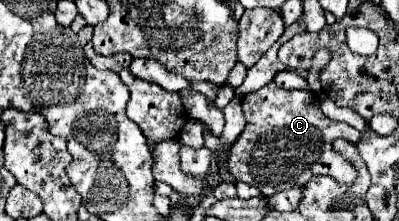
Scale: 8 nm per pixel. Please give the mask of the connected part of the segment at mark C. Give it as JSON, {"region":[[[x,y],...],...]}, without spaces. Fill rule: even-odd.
{"region":[[[271,81],[259,91],[245,95],[241,99],[241,107],[247,125],[233,145],[231,175],[235,175],[237,181],[245,181],[257,187],[263,195],[271,197],[273,193],[287,191],[297,185],[303,187],[313,175],[331,175],[341,183],[351,183],[357,177],[355,167],[333,151],[331,141],[343,137],[345,141],[357,145],[361,135],[345,123],[327,119],[317,107],[317,95],[295,89],[287,91]]]}

